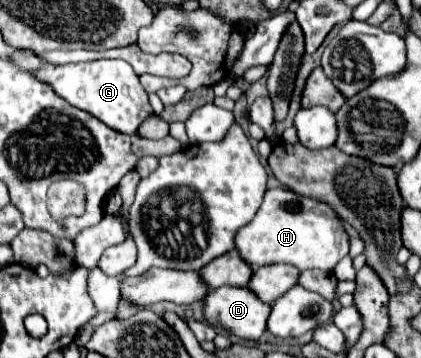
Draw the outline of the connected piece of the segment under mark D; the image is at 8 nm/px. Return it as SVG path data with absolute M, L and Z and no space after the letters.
M222 286L216 290L210 290L204 300L204 316L212 326L222 326L234 336L242 340L258 340L266 332L266 320L272 306L266 302L260 302L256 294L248 288L234 288L234 286Z

